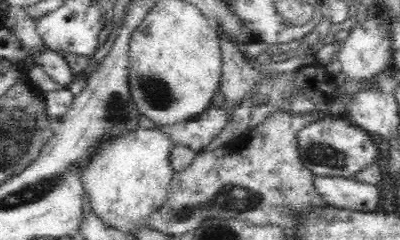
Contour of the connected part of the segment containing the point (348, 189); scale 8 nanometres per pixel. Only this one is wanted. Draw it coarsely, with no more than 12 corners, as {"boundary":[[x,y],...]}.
{"boundary":[[314,174],[310,186],[332,208],[373,212],[376,187]]}

